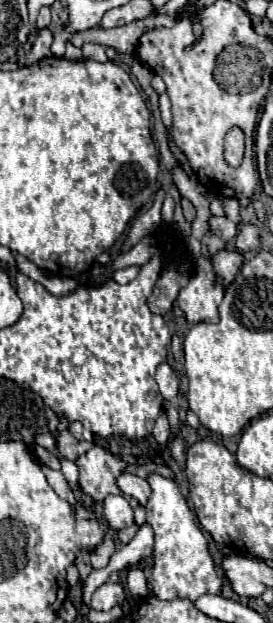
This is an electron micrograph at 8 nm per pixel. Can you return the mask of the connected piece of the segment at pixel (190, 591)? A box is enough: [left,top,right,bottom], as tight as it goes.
[146,472,222,602]

